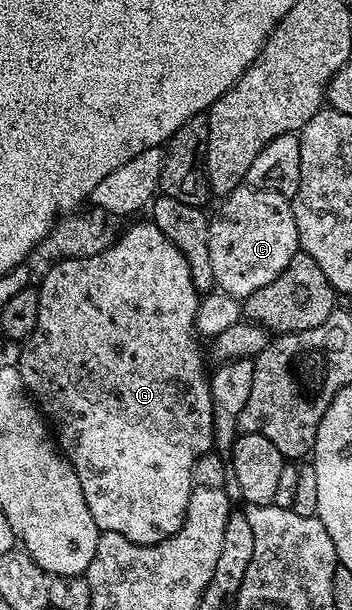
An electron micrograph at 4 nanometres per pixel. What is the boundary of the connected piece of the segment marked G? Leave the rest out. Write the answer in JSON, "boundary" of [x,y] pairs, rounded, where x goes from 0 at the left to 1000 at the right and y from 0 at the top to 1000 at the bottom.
{"boundary":[[[409,359],[366,375],[361,370],[330,397],[278,418],[170,425],[148,438],[108,462],[108,530],[91,548],[54,567],[51,603],[68,633],[131,685],[134,695],[153,705],[170,741],[210,766],[222,792],[233,792],[233,811],[244,811],[244,831],[256,831],[256,844],[267,844],[267,857],[281,867],[298,874],[347,877],[386,893],[446,893],[517,864],[551,800],[551,759],[563,759],[577,743],[605,741],[608,736],[602,626],[594,600],[580,600],[585,579],[582,574],[580,579],[568,574],[574,559],[557,543],[557,511],[568,503],[571,482],[551,470],[551,457],[540,457],[540,438],[517,411],[506,411],[506,405],[494,405],[494,398],[483,398],[483,392],[472,392],[472,385],[460,385],[460,379],[426,359]]]}

